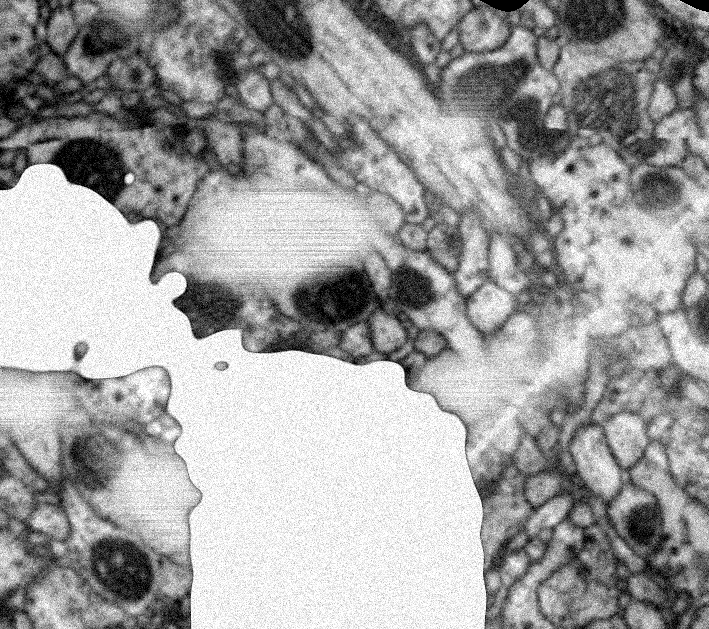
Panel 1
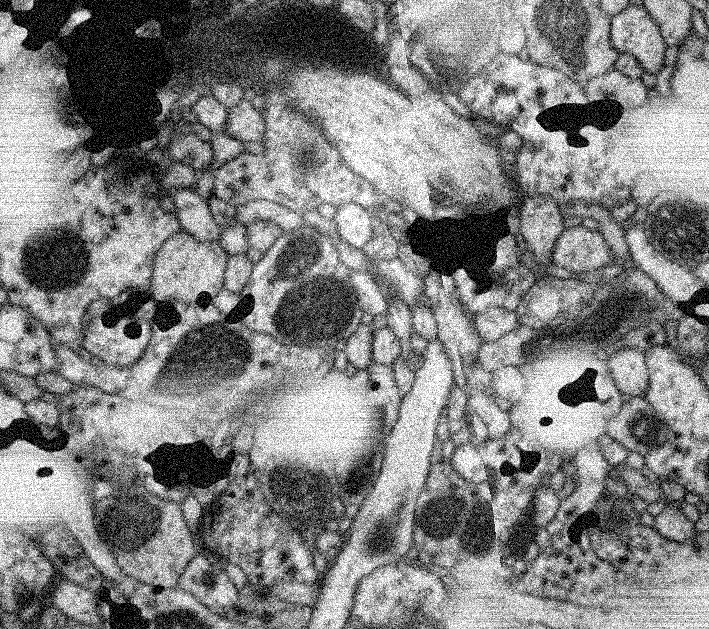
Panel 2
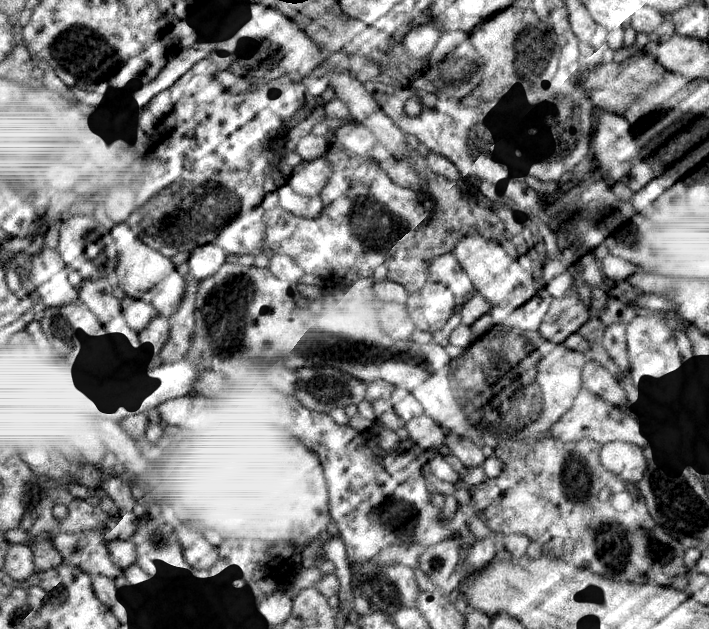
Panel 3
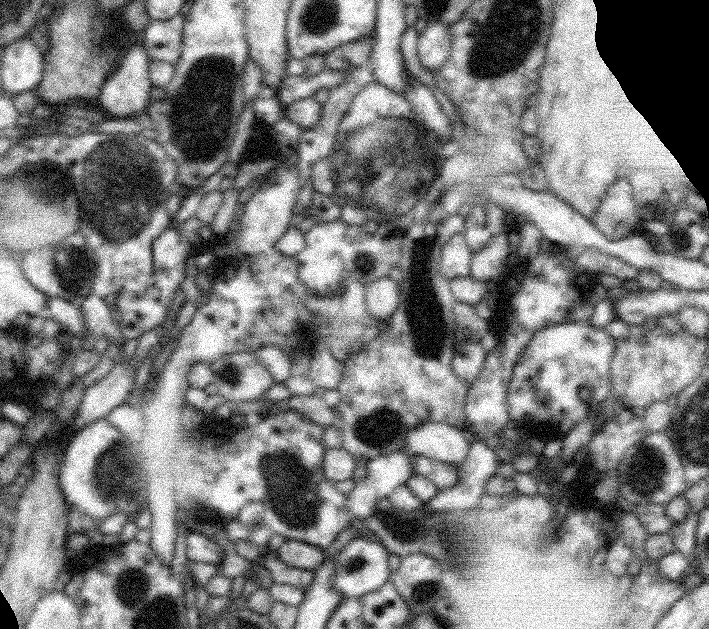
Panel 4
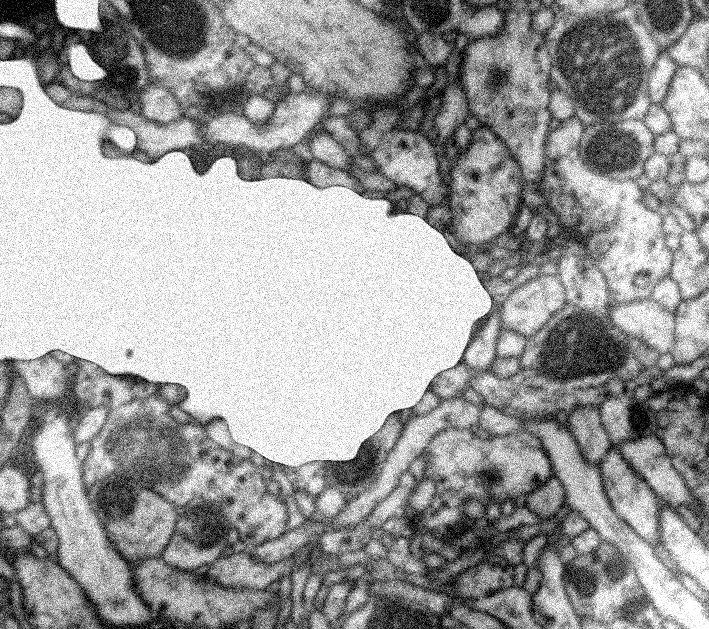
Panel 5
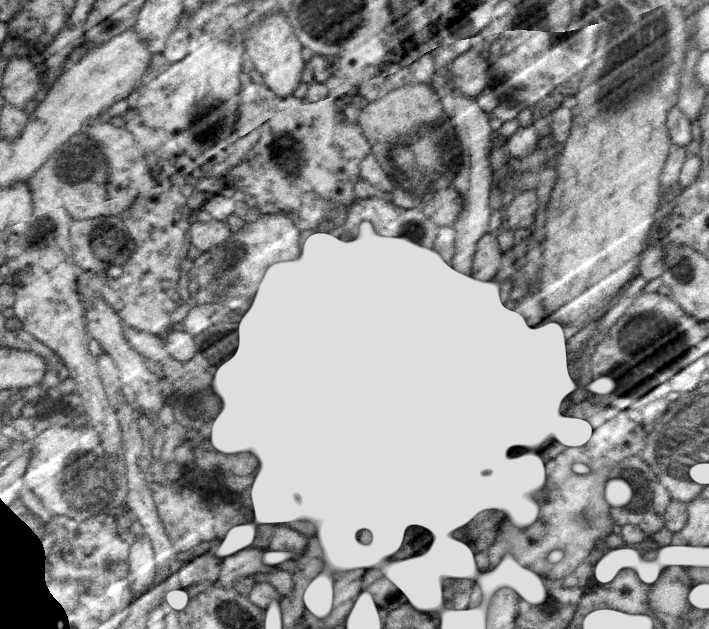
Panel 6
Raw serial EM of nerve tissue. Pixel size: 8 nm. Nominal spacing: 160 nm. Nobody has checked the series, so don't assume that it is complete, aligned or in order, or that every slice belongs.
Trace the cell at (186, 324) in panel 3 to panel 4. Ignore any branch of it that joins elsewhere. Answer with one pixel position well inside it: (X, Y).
(443, 477)

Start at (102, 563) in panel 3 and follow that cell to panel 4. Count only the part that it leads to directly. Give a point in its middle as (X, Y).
(682, 534)

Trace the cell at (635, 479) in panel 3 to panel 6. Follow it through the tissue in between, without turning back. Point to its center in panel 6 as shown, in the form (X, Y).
(469, 73)

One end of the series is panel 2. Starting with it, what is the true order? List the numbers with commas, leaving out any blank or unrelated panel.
2, 1, 6, 5, 4, 3

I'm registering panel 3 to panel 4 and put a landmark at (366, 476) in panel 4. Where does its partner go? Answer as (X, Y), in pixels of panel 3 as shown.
(182, 288)

